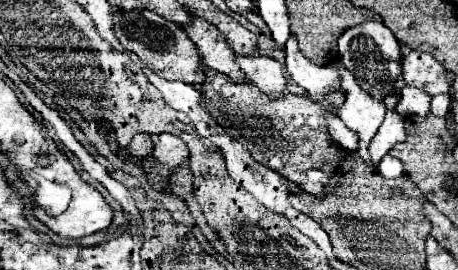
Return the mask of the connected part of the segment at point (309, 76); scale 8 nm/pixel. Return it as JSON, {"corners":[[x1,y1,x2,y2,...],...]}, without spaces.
{"corners":[[290,34,284,50,286,50,286,72,292,76,296,84,308,90,312,100,318,100,318,102,324,100,326,90,330,88,340,90,336,68,316,66,310,60,306,60,306,56,302,56,298,48,298,40,294,40,294,34]]}

